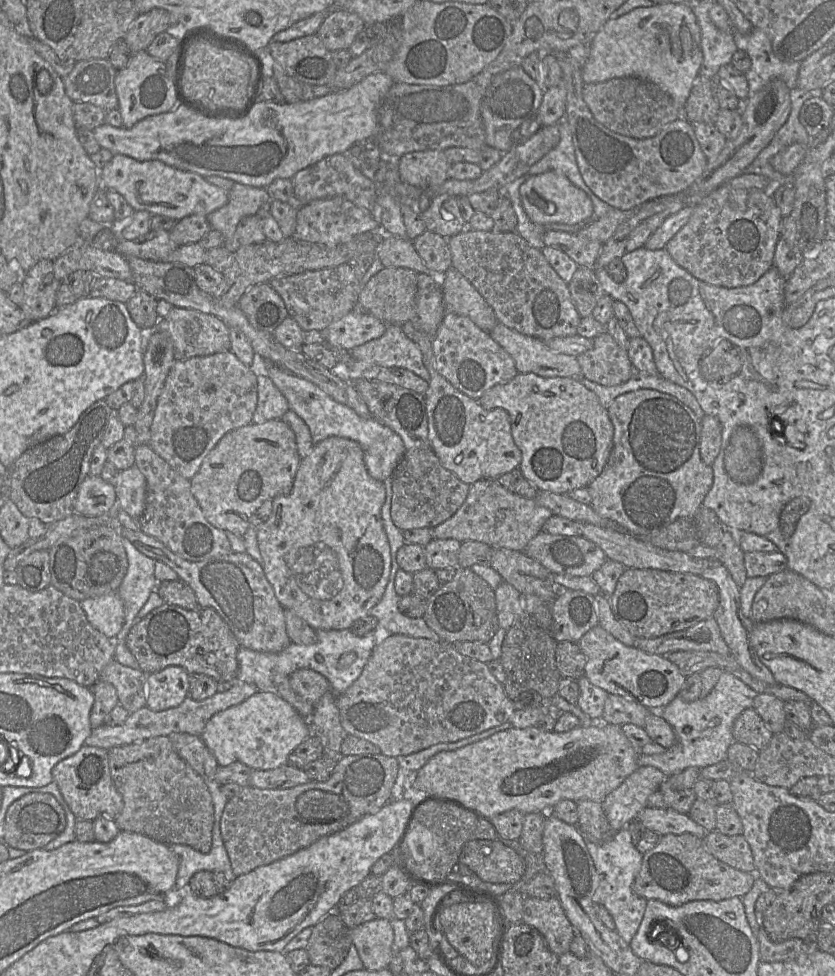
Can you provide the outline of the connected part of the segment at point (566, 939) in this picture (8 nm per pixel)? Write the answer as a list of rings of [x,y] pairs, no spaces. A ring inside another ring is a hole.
[[[525,897],[522,921],[535,928],[544,938],[550,951],[557,956],[570,951],[575,931],[557,897]]]

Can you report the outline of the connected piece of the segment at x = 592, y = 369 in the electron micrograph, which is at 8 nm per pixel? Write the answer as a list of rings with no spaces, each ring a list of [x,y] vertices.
[[[607,331],[593,338],[593,346],[576,358],[582,376],[600,385],[622,384],[635,373],[627,349],[621,347]]]

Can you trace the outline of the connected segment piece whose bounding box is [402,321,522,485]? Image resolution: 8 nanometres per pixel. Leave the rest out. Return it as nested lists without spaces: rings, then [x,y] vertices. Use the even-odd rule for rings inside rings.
[[[414,321],[405,322],[402,329],[419,346],[430,373],[425,394],[428,438],[441,464],[468,485],[479,480],[496,480],[502,474],[517,469],[522,454],[513,440],[508,413],[502,408],[483,408],[476,399],[462,393],[444,378],[435,367],[433,337],[422,332]]]

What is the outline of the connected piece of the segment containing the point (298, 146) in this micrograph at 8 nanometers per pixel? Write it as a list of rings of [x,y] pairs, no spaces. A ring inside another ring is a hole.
[[[385,72],[368,75],[348,89],[295,103],[260,101],[241,118],[206,117],[181,104],[170,112],[151,115],[131,128],[102,124],[93,130],[101,148],[137,161],[160,160],[174,168],[203,177],[220,176],[252,187],[267,188],[277,178],[292,179],[297,172],[334,154],[345,152],[357,141],[373,138],[378,127],[379,109],[394,84]]]

